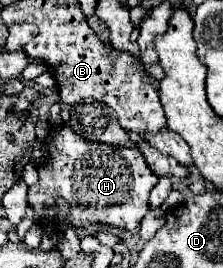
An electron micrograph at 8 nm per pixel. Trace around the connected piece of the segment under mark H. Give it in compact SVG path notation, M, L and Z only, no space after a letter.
M70 122L54 128L46 136L46 162L38 166L38 182L28 188L28 204L36 210L36 216L46 226L56 226L58 208L56 200L64 198L70 206L66 220L74 230L90 224L108 224L122 230L138 228L146 216L148 194L158 182L158 176L146 164L144 154L138 148L108 146L100 142L88 142L78 136Z

